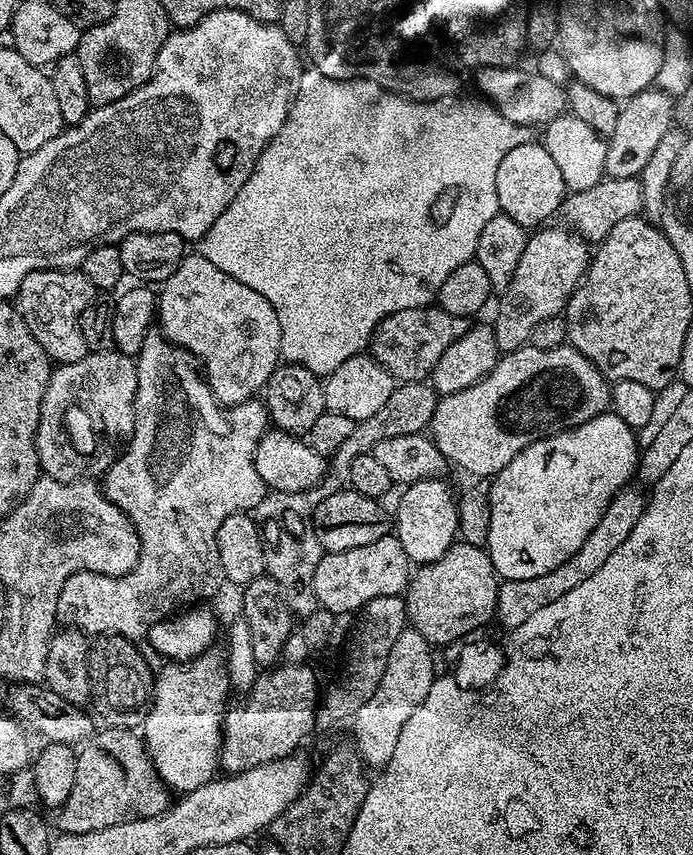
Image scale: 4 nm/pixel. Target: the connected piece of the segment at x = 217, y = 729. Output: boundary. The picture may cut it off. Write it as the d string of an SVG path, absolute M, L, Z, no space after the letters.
M216 650L203 652L193 660L168 662L165 668L155 673L152 699L142 725L142 739L156 768L156 775L173 793L187 794L198 786L210 782L220 768L220 745L224 742L224 714L229 707L228 670L226 660Z

